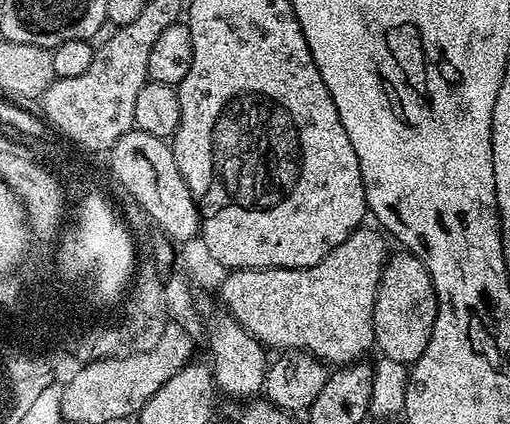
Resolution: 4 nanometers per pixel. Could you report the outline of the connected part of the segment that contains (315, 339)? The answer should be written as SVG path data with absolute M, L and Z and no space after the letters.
M361 227L356 229L348 236L338 247L334 247L334 251L330 251L330 255L326 255L326 259L322 259L318 263L314 263L314 267L306 267L305 269L238 269L227 274L228 278L220 285L220 297L224 300L223 308L231 313L236 322L241 325L252 336L260 340L260 344L269 350L287 351L290 349L302 349L306 353L320 361L327 363L332 367L343 367L351 365L353 362L359 362L364 352L374 345L374 299L378 295L378 287L380 286L380 276L384 270L384 263L390 256L390 248L384 240L385 234L379 228Z

